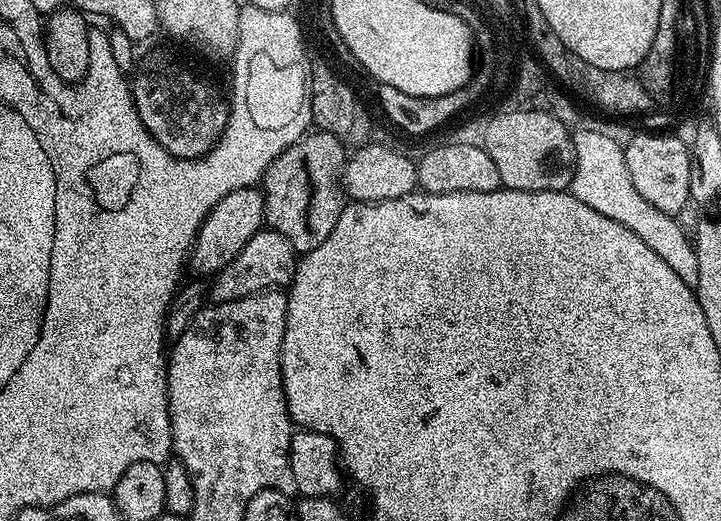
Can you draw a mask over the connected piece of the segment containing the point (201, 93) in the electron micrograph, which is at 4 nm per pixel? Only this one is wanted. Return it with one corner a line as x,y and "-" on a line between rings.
154,50
148,53
145,59
143,57
137,63
130,87
132,100
138,110
139,118
142,119
142,124
156,139
156,144
165,148
171,156
176,156
179,160
196,160
200,156
205,156
220,141
230,115
227,99
225,97
223,99
214,87
192,71
170,59
166,51

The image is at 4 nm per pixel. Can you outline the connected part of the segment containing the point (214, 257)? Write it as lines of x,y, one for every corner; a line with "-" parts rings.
259,187
230,190
214,210
202,222
190,253
190,268
197,277
212,278
222,271
227,264
234,262
238,254
242,254
242,246
254,238
265,227
264,194

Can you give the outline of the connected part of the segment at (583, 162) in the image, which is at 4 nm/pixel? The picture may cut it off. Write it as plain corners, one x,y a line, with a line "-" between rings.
594,130
573,131
572,145
576,151
576,169
572,171
570,191
578,198
578,202
586,202
590,210
598,210
598,214
606,214
606,218
614,218
614,222
622,222
622,226
634,230
634,234
638,234
638,238
642,238
642,242
646,242
646,246
650,246
650,250
654,250
654,254
658,254
658,258
662,258
662,262
666,262
666,266
670,266
670,270
674,270
674,274
678,274
682,282
696,285
698,258
689,233
688,236
684,233
684,228
675,215
663,213
662,210
658,210
657,206
652,206
650,202
642,198
642,195
638,194
638,190
634,188
634,183
630,180
622,145
614,142
614,138
606,138
606,134
598,134

